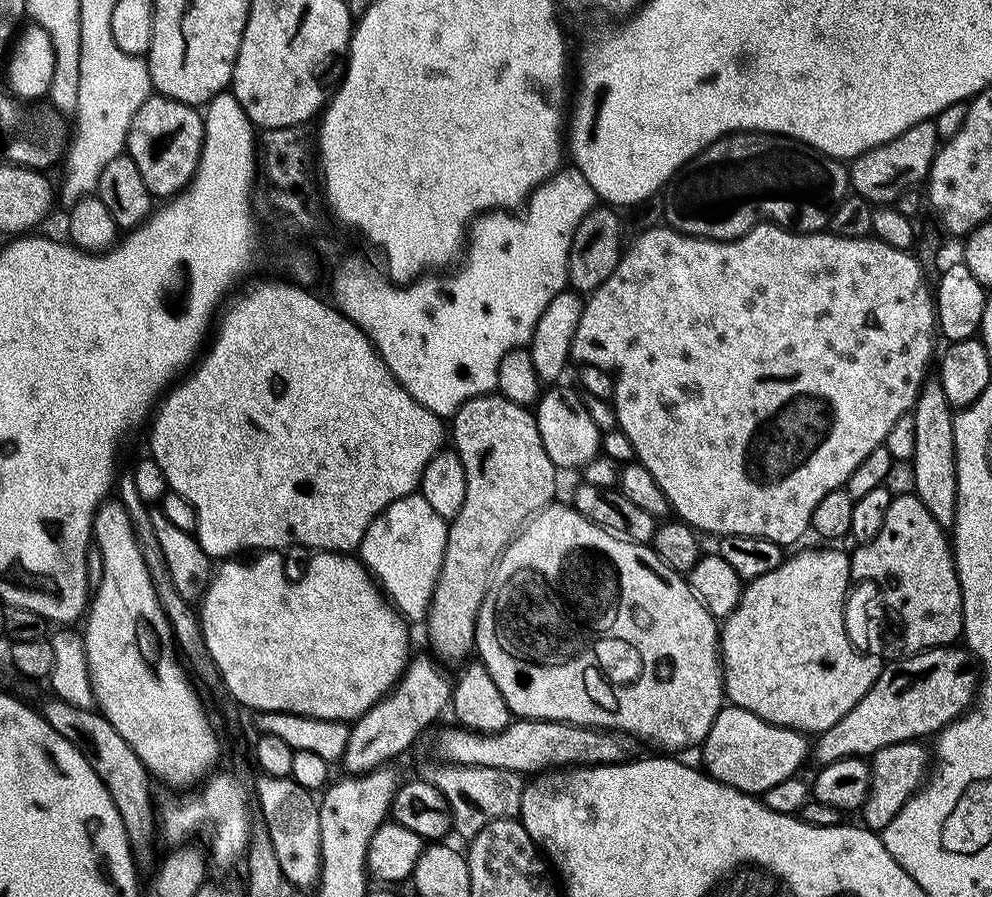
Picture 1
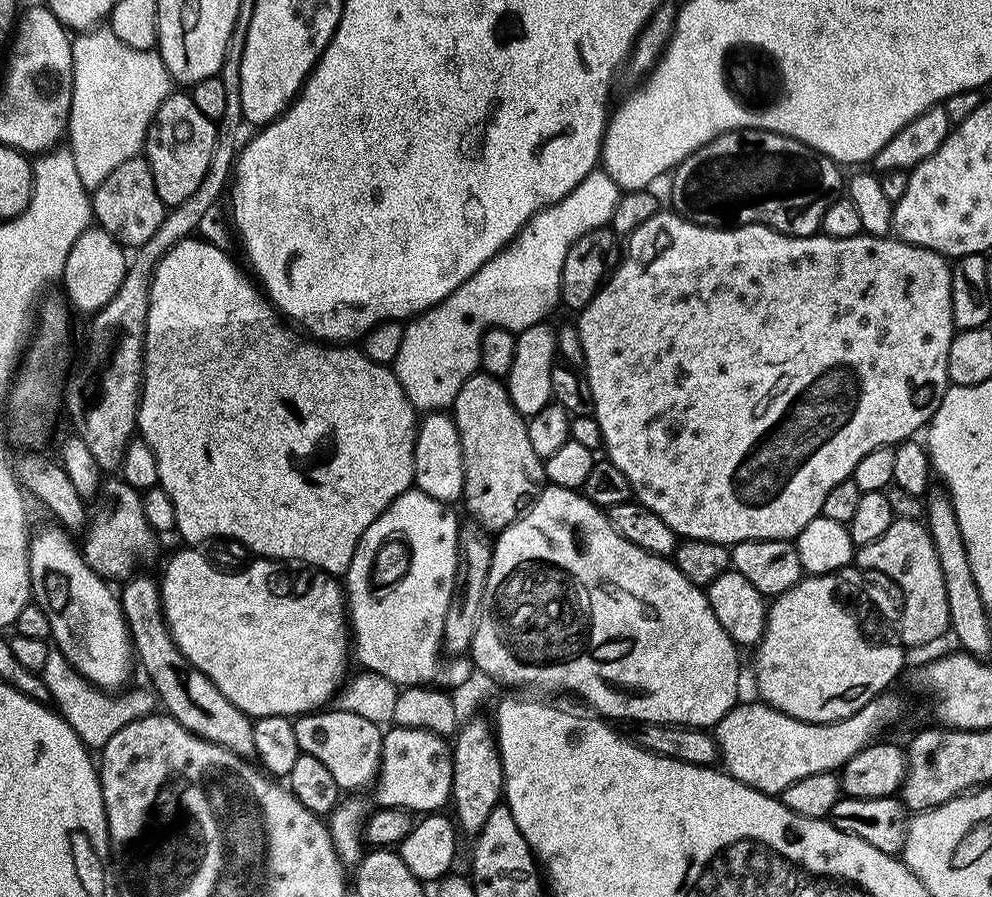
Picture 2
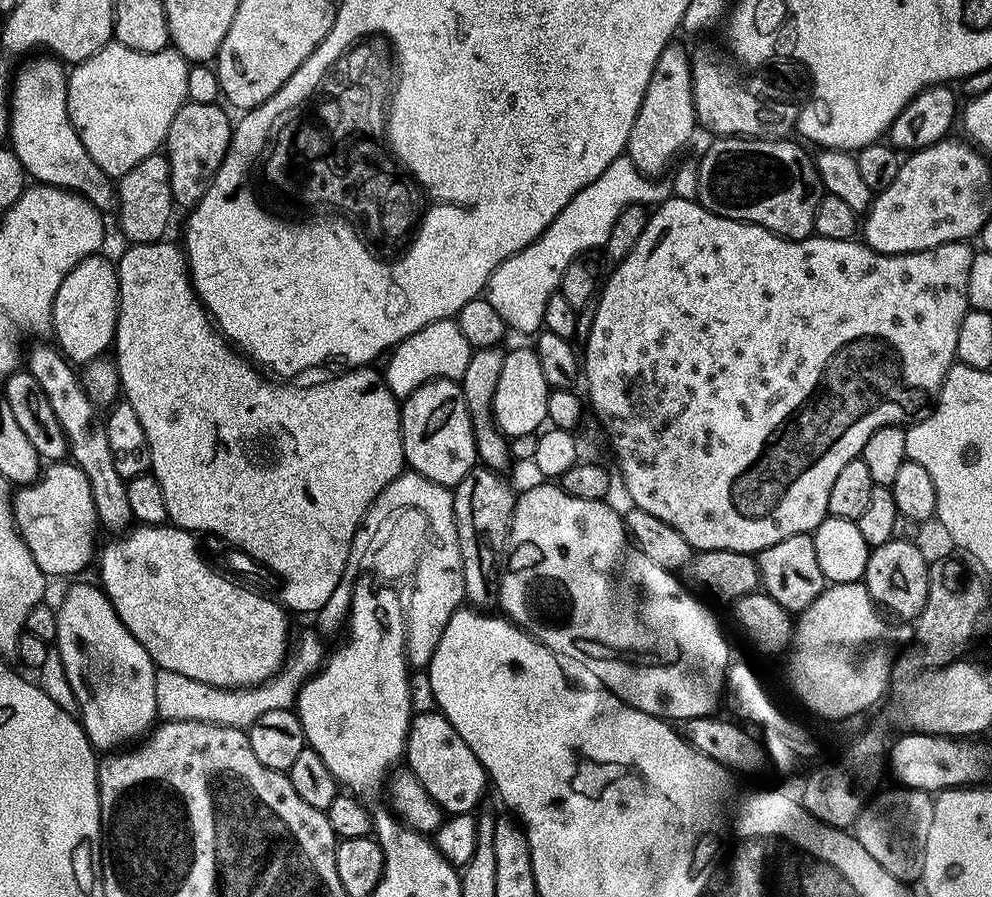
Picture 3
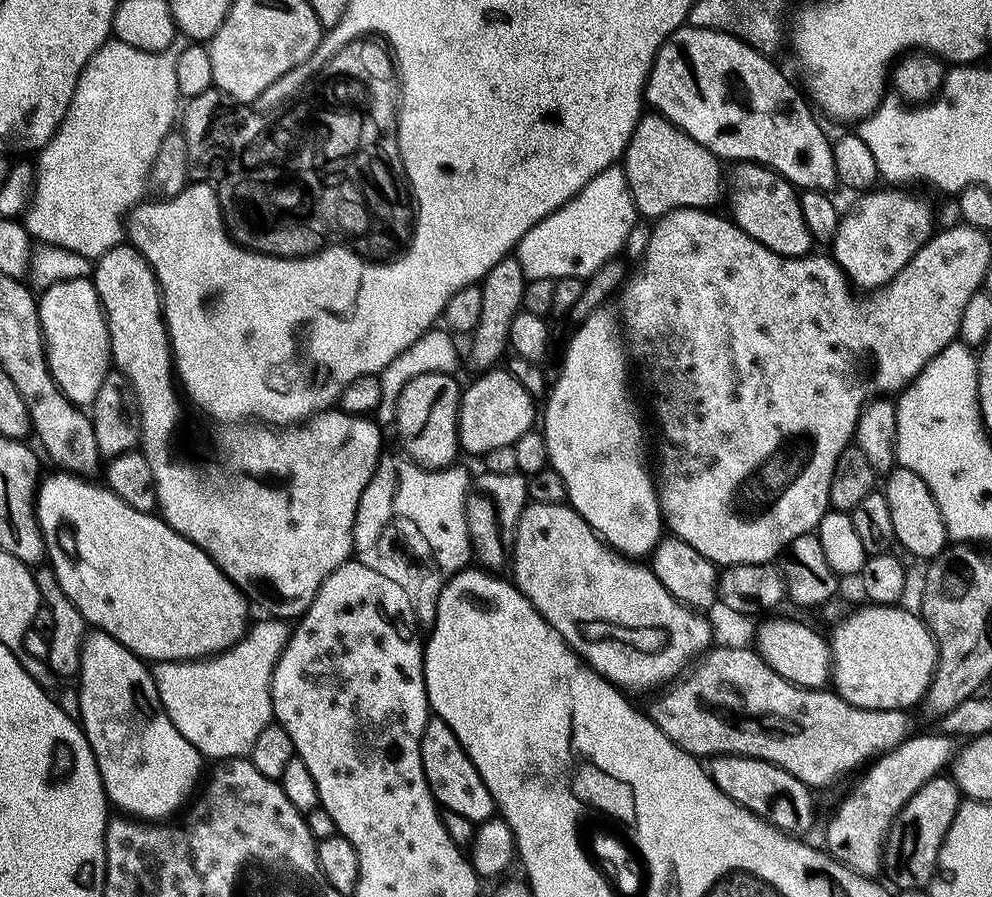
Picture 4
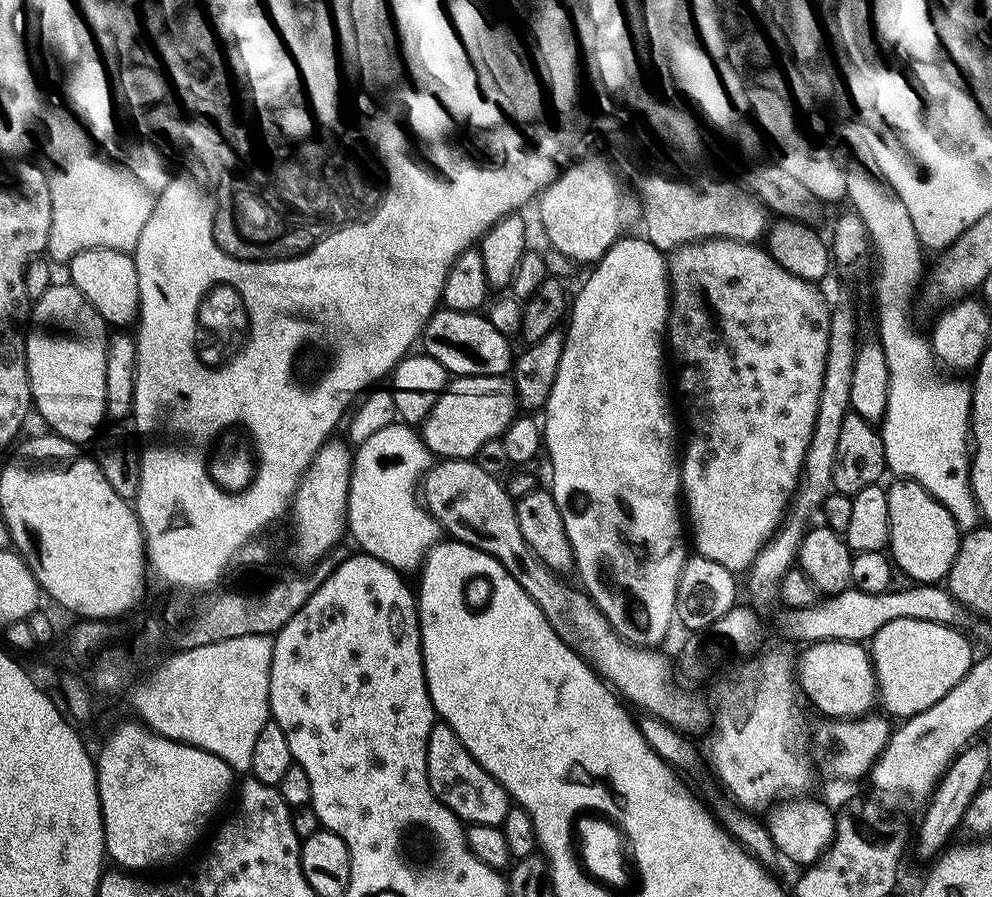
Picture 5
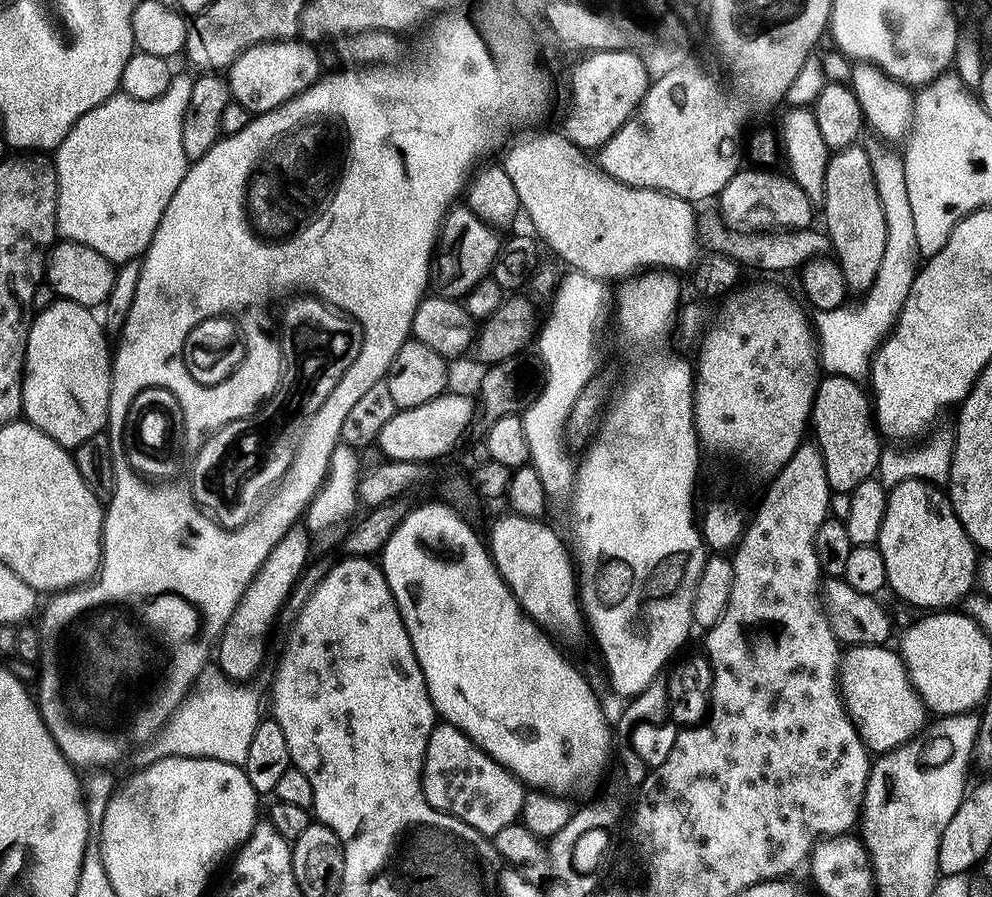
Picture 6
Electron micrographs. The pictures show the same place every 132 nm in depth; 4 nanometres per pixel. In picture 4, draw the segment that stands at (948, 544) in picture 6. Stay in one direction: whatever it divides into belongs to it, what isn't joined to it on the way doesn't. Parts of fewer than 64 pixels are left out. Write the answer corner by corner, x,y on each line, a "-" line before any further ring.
899,466
887,473
882,491
886,503
890,506
890,519
894,522
894,534
896,544
904,547
912,556
921,556
924,562
937,556
938,553
949,543
950,537
942,514
938,510
938,502
934,502
934,494
926,482
914,470

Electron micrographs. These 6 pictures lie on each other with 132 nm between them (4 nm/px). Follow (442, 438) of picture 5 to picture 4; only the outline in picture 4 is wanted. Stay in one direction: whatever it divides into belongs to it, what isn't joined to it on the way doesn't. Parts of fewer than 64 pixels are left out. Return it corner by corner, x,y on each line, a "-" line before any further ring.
488,370
477,376
480,377
469,388
467,385
460,398
460,446
465,453
483,454
496,449
497,446
510,446
515,444
518,438
522,438
522,434
533,431
532,419
535,416
537,419
538,408
532,405
534,396
523,388
522,382
507,370

